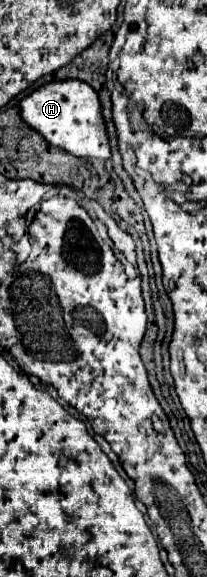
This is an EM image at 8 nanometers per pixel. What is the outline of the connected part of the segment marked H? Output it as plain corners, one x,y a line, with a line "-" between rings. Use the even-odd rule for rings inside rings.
78,79
54,81
38,87
20,103
20,117
26,125
36,129
52,147
60,147
66,153
82,159
108,159
110,145
100,113
100,101
96,91

